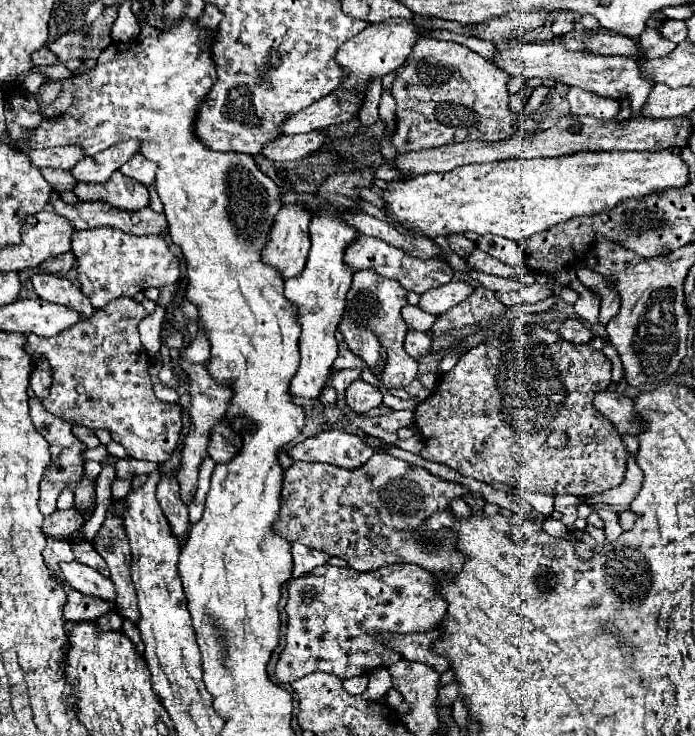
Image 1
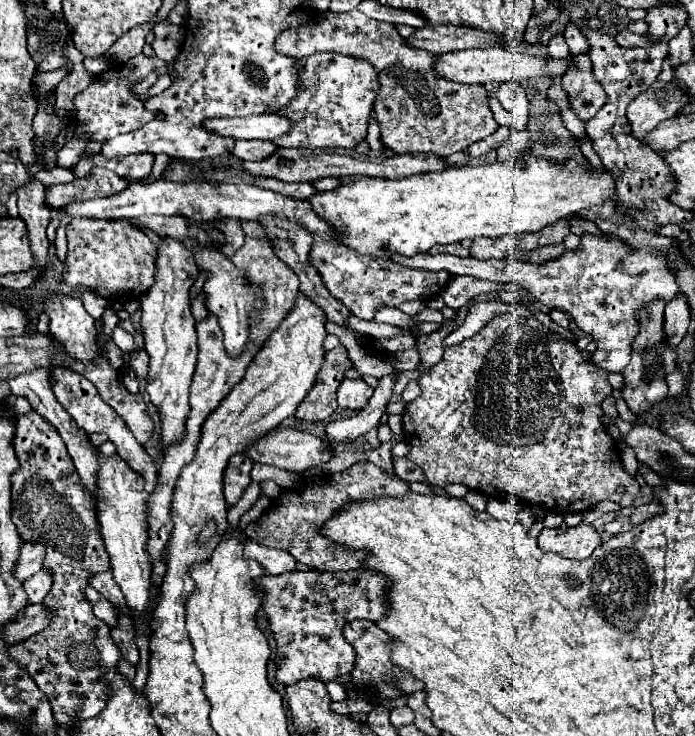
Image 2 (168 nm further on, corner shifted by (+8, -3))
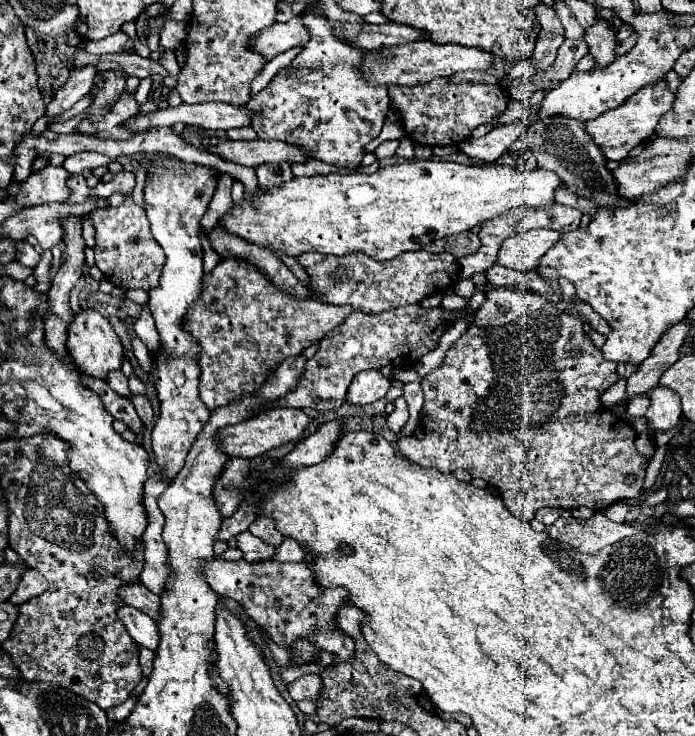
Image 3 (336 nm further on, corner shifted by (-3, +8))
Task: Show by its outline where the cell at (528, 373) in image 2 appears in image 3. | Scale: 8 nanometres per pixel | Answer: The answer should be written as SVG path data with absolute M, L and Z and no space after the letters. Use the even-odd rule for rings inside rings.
M493 288L487 292L485 302L479 306L479 310L475 312L469 328L465 330L465 334L447 350L445 360L439 368L435 368L433 372L429 372L423 380L421 380L421 388L425 392L425 404L421 410L421 434L415 440L399 440L397 448L399 452L419 464L419 466L427 466L427 468L435 468L443 474L451 474L453 470L467 470L473 478L483 478L487 484L495 486L501 492L503 504L515 512L515 516L531 522L535 518L535 512L541 508L561 508L561 510L575 510L581 506L593 508L593 510L603 510L619 500L627 500L627 498L639 498L639 492L643 490L643 478L645 478L645 468L647 468L647 458L641 456L635 448L635 438L637 432L621 418L615 416L611 410L605 410L601 404L601 394L613 386L621 376L615 372L617 364L611 364L609 360L603 358L601 350L593 346L591 338L583 332L583 322L575 316L569 314L565 310L559 310L555 302L547 300L545 296L533 294L533 292L523 292L523 290L507 290L507 288ZM633 474L635 482L627 484L627 476Z

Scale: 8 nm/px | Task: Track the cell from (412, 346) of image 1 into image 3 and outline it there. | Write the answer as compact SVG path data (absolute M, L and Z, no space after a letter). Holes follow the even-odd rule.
M417 304L375 315L351 312L339 328L333 328L333 332L327 332L327 336L321 338L317 354L307 360L307 372L303 374L303 380L299 380L299 388L289 392L283 400L279 400L279 404L271 404L271 408L313 408L319 412L335 410L345 402L345 392L357 372L379 370L388 364L394 368L413 366L437 346L449 326L467 316L471 316L471 310L451 312L442 307L425 309Z

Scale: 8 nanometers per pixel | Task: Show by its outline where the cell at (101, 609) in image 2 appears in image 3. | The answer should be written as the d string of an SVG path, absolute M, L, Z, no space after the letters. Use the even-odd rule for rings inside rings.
M121 606L119 608L119 618L121 622L127 626L127 632L129 636L143 648L149 648L155 652L155 648L159 646L159 632L155 628L155 622L139 612L137 608L131 608L131 606Z

